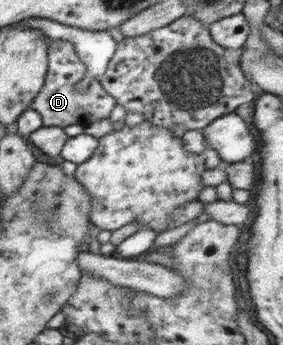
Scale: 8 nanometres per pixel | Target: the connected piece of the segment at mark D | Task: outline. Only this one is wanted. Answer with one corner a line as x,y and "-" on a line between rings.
54,39
54,42
48,45
48,57
49,64
44,85
30,106
42,116
44,126
64,129
71,124
80,124
86,127
95,120
109,117
111,110
115,108
116,99
105,92
99,80
92,80
86,90
75,89
86,76
86,66
78,57
72,42

